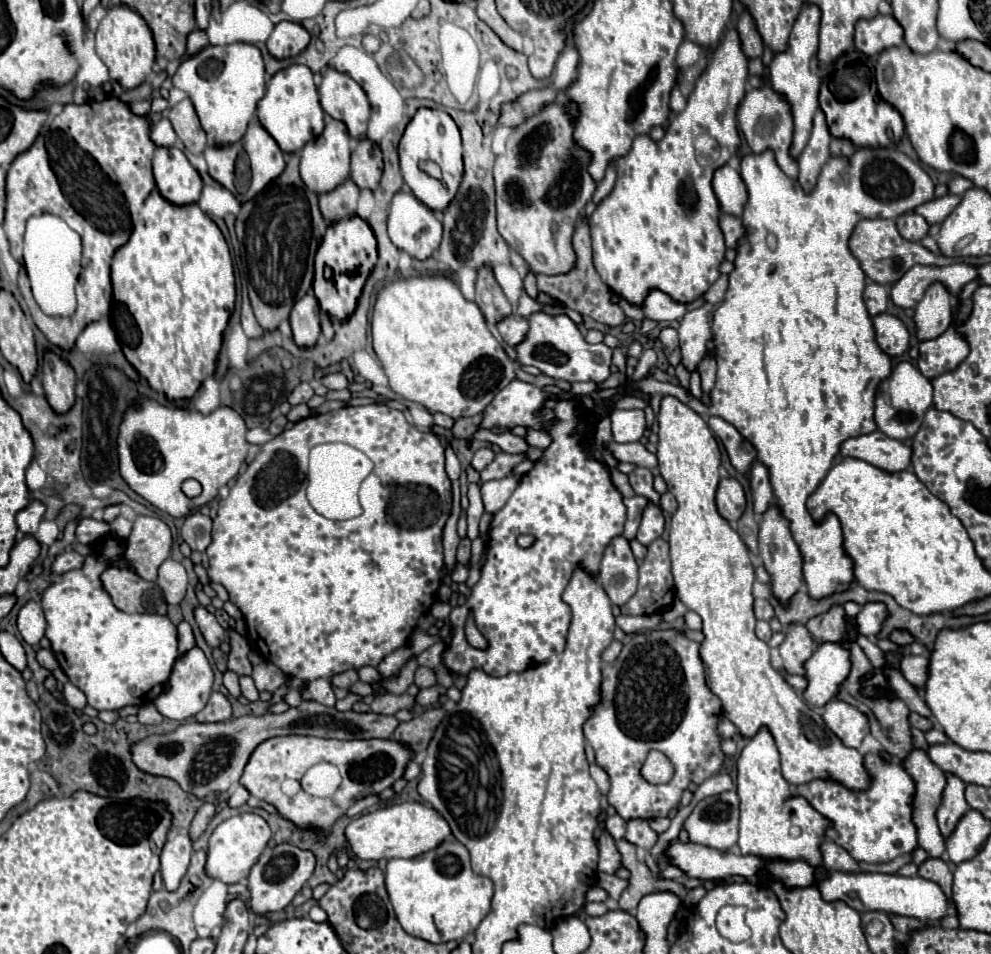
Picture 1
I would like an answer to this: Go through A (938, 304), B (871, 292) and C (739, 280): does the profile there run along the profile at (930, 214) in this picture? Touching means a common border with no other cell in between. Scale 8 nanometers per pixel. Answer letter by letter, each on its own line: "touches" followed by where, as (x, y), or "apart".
A: apart
B: apart
C: touches (923, 202)

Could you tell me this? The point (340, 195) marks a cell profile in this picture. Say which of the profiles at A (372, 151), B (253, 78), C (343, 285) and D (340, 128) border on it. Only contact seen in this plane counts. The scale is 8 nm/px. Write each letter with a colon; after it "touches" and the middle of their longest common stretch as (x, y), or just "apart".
A: touches (355, 182)
B: apart
C: touches (342, 219)
D: touches (334, 185)

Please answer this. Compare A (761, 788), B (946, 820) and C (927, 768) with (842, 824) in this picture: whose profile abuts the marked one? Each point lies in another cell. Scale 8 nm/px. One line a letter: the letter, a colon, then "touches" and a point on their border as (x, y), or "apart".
A: touches (815, 809)
B: apart
C: touches (910, 801)

